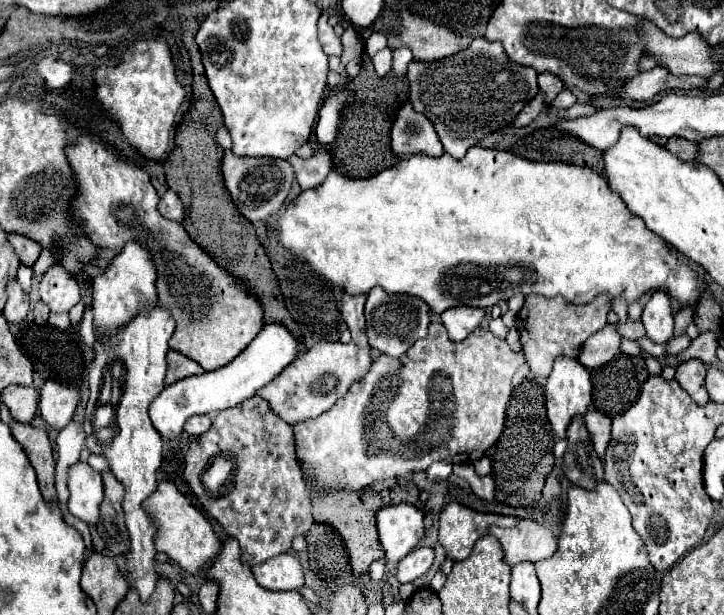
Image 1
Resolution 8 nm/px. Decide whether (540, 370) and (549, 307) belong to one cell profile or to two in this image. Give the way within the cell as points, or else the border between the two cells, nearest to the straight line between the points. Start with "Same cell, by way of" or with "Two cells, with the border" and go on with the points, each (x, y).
Same cell, by way of (538, 337)

